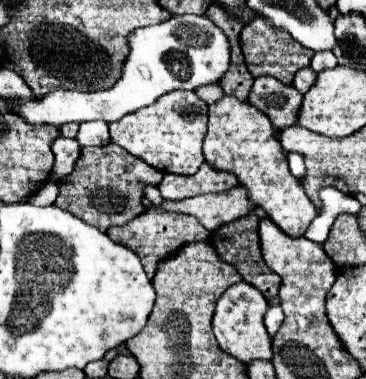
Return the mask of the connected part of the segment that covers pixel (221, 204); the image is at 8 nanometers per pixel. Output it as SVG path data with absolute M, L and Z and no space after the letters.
M236 186L222 194L192 196L182 202L164 200L162 206L154 206L154 210L178 210L184 214L192 214L210 232L218 230L220 226L224 226L232 220L246 216L254 208L256 208L256 204L248 198L248 190L244 190L244 186Z

